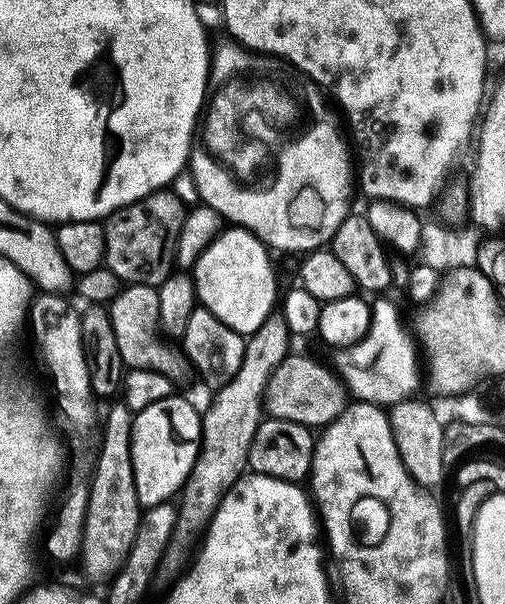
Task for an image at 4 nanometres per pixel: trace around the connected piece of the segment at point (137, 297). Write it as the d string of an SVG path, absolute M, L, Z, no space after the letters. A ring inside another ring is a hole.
M125 284L107 304L111 326L115 330L115 343L119 346L121 363L126 369L146 368L168 376L177 382L187 372L187 361L180 351L167 348L160 340L159 294L152 284Z

